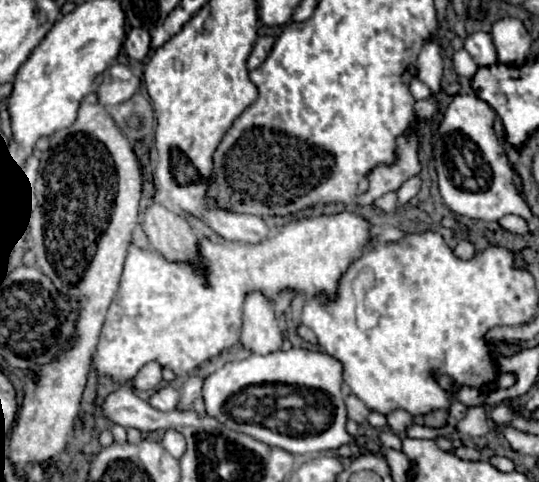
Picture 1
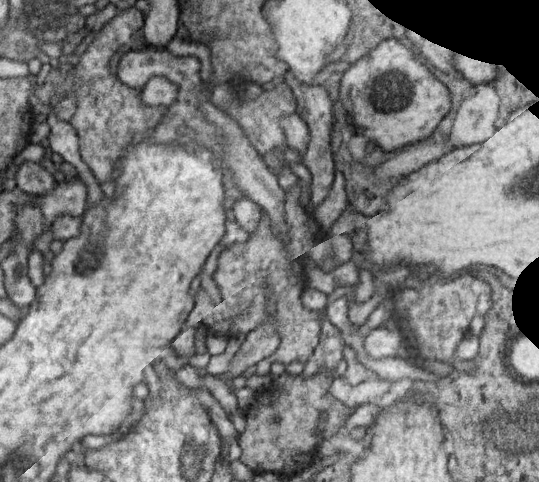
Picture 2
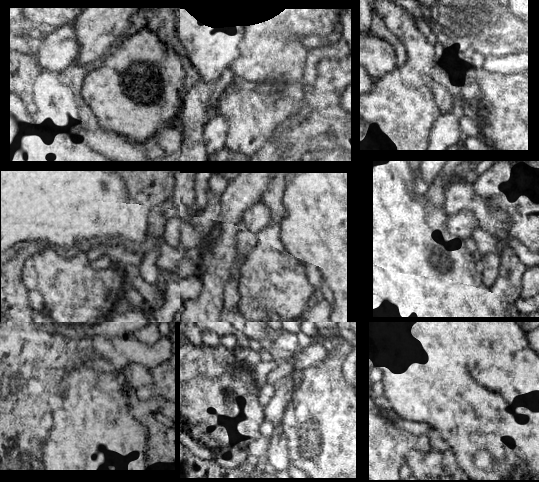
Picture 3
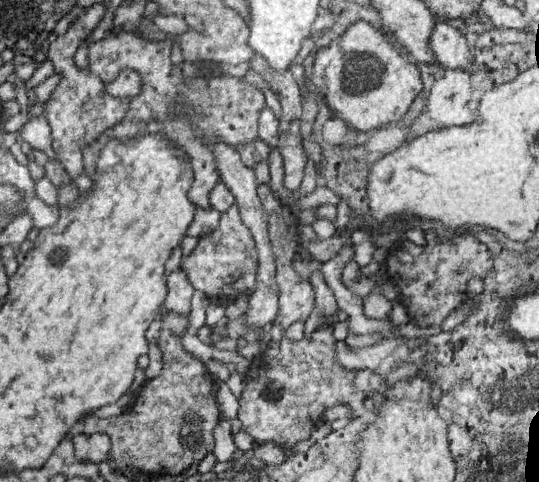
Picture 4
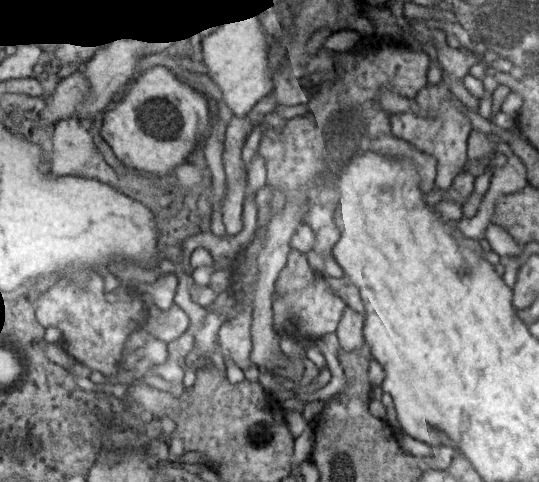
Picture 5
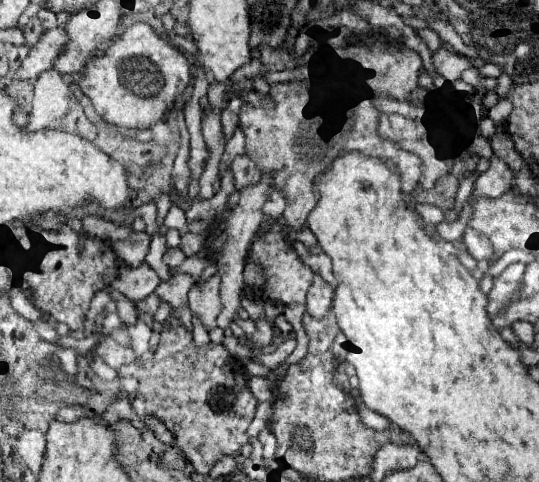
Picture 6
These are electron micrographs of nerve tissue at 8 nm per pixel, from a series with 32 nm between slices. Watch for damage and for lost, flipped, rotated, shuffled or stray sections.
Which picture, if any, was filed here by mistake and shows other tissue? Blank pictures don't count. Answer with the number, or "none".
1

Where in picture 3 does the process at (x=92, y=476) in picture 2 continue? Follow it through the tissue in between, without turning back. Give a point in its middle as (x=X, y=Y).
(x=427, y=467)

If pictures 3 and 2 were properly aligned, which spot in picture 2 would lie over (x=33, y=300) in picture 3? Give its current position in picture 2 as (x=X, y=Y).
(x=480, y=325)

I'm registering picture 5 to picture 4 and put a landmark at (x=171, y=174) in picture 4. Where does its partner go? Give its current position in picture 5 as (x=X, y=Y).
(x=348, y=189)

